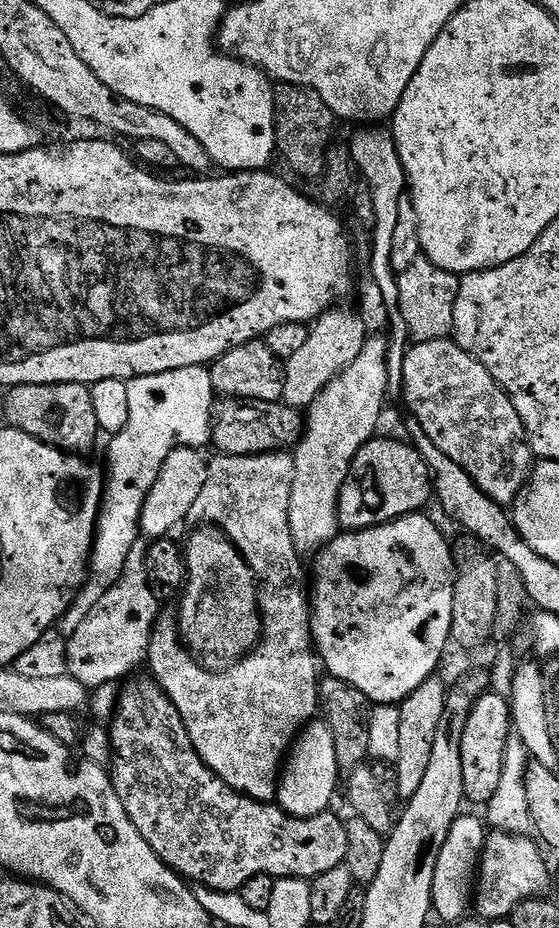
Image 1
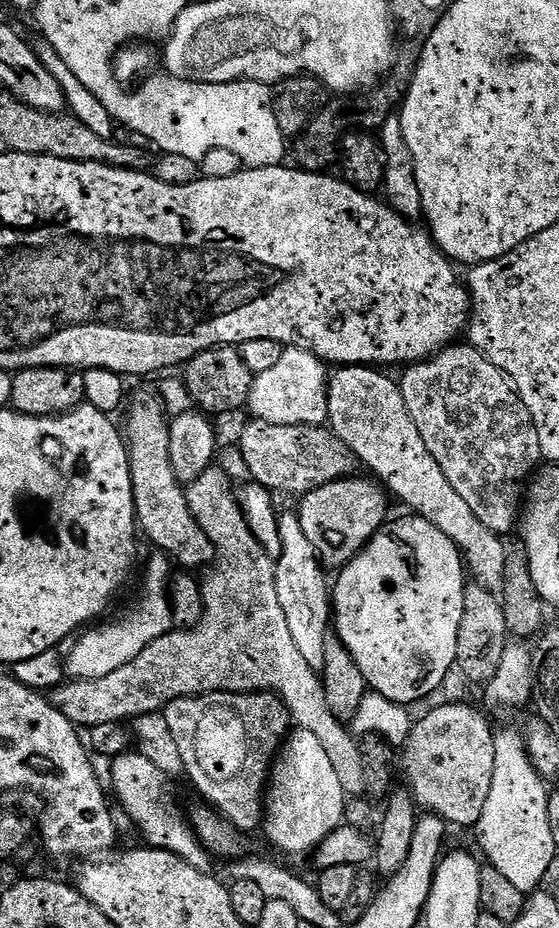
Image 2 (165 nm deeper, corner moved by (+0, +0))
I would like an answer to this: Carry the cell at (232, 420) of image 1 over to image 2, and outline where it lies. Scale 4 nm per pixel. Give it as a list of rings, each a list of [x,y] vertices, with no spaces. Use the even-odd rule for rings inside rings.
[[[249,419],[240,432],[240,456],[253,481],[273,494],[289,492],[293,498],[318,486],[357,475],[355,454],[324,426],[278,426]]]

